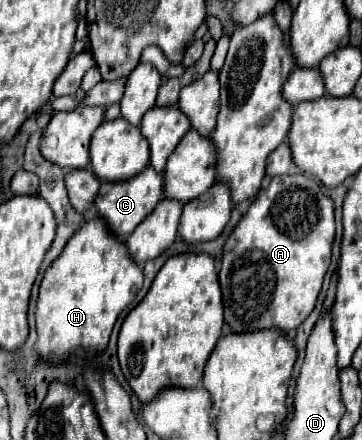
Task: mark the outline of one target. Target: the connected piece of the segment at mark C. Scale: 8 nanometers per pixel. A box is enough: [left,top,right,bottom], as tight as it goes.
[94,167,162,239]

